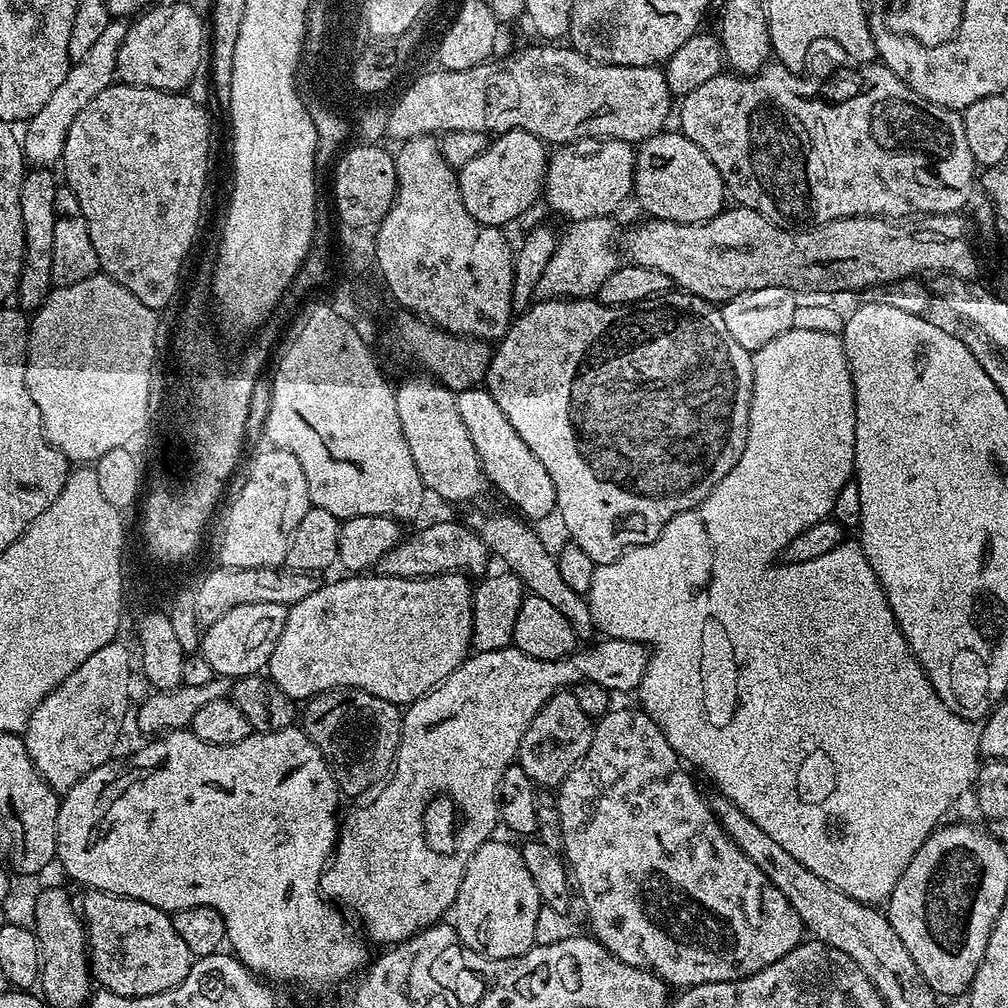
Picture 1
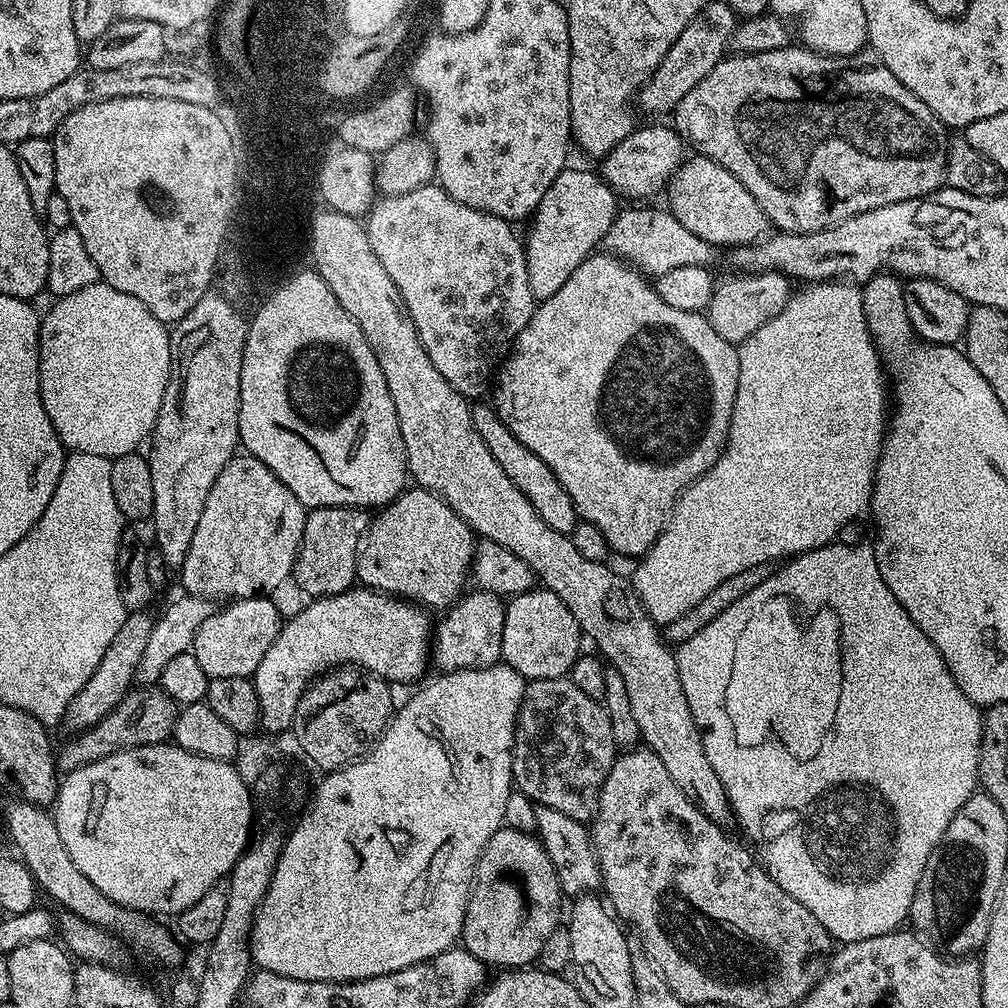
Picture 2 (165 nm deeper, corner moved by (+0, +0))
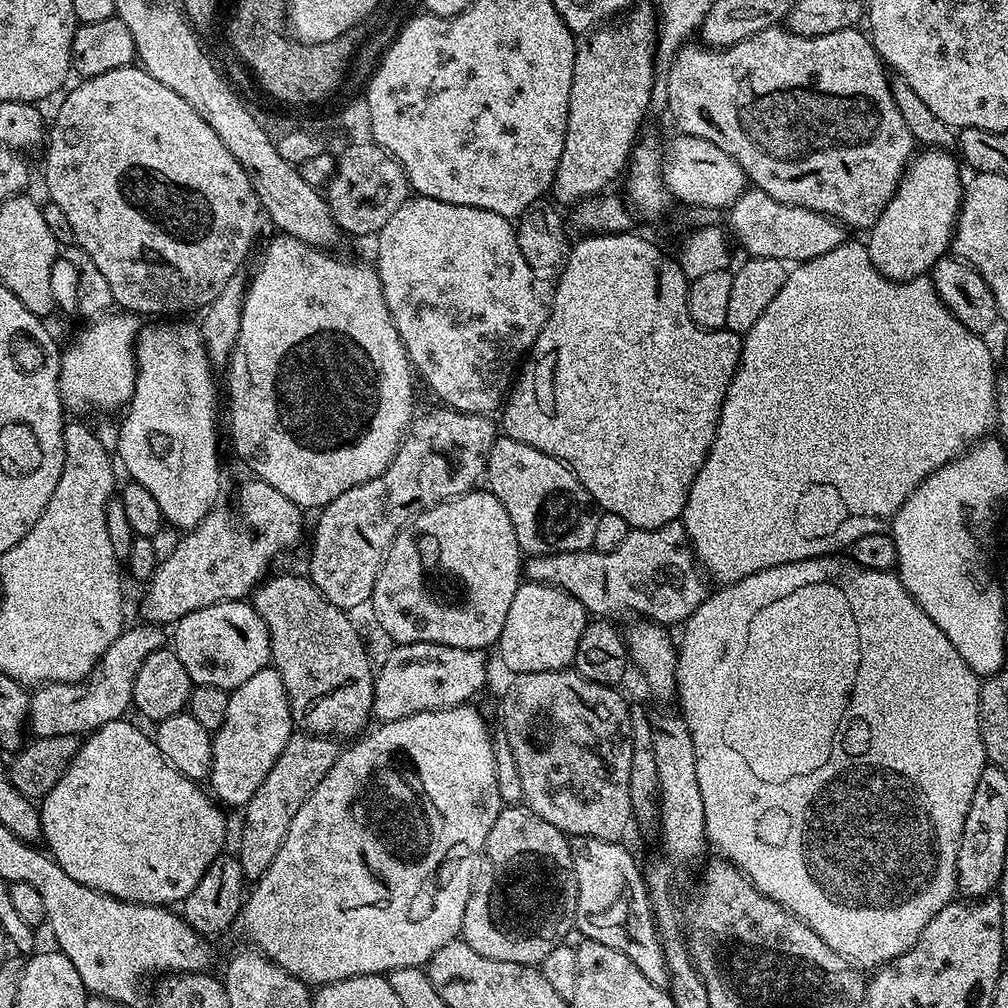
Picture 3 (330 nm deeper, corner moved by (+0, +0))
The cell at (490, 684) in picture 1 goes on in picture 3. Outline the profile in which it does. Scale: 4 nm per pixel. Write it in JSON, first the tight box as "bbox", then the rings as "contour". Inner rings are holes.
{"bbox":[238,702,502,986],"contour":[[[465,702],[455,708],[435,708],[376,726],[380,728],[373,727],[353,743],[357,743],[353,748],[345,752],[343,749],[337,755],[326,778],[322,778],[306,802],[298,806],[298,814],[294,814],[294,822],[290,822],[290,830],[286,830],[286,838],[274,862],[270,862],[270,870],[266,870],[266,874],[255,881],[253,888],[256,889],[247,893],[238,917],[239,923],[244,923],[245,934],[256,943],[253,945],[282,970],[297,976],[309,986],[323,986],[351,976],[378,976],[395,972],[397,968],[419,968],[427,965],[428,959],[442,950],[442,946],[461,935],[466,902],[470,902],[478,861],[490,834],[490,826],[494,826],[494,818],[498,818],[502,807],[494,766],[493,733],[488,732],[483,714],[472,706]]]}

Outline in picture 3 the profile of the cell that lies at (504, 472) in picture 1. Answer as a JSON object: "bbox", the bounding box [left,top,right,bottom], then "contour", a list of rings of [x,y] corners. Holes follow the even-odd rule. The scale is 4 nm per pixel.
{"bbox":[486,435,594,556],"contour":[[[497,435],[488,455],[486,488],[510,514],[521,553],[546,556],[592,548],[594,527],[572,528],[590,509],[590,497],[564,461],[509,436]]]}

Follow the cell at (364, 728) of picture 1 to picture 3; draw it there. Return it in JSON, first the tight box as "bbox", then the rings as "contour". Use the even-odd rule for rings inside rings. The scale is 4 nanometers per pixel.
{"bbox":[250,575,374,737],"contour":[[[307,575],[274,576],[265,579],[251,593],[250,603],[268,627],[268,641],[272,651],[270,664],[279,671],[284,683],[293,725],[301,733],[313,736],[359,737],[369,727],[368,720],[373,719],[374,664],[372,668],[355,626],[348,621],[349,613],[324,599]]]}

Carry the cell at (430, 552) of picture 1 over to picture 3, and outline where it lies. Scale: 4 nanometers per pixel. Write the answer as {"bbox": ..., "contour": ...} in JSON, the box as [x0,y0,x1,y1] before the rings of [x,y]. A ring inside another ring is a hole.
{"bbox":[524,520,710,626],"contour":[[[672,520],[661,528],[633,528],[626,534],[622,546],[610,552],[591,548],[531,556],[525,561],[524,574],[531,583],[563,589],[578,598],[585,611],[593,615],[632,615],[632,618],[643,618],[663,626],[683,625],[710,595],[710,588],[704,585],[705,577],[680,520]]]}

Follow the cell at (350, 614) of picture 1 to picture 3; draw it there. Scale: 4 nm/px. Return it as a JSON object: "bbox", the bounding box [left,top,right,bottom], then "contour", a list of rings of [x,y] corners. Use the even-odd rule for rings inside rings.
{"bbox":[211,668,293,806],"contour":[[[263,668],[254,678],[246,678],[242,686],[231,689],[226,722],[212,738],[211,795],[224,806],[248,804],[293,734],[288,695],[277,669]]]}

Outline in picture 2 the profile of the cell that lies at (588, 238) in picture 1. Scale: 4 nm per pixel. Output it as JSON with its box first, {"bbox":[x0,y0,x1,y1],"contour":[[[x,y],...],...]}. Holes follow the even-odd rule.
{"bbox":[602,206,714,277],"contour":[[[644,206],[630,207],[632,208],[626,211],[623,209],[617,213],[614,222],[604,236],[602,244],[603,247],[607,247],[605,248],[607,251],[613,252],[617,257],[629,260],[635,267],[653,277],[661,276],[668,270],[674,270],[677,266],[707,265],[709,263],[708,260],[714,252],[713,247],[682,226],[671,212],[662,208],[658,210],[656,208],[640,208]]]}

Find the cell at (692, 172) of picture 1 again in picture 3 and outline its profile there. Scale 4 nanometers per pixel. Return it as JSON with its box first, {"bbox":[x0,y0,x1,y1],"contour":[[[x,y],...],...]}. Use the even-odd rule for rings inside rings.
{"bbox":[727,186,846,262],"contour":[[[755,186],[749,187],[736,199],[727,218],[732,223],[733,234],[744,243],[747,255],[752,258],[761,256],[785,262],[803,262],[830,254],[830,250],[846,240],[845,225],[839,220],[793,204],[780,204]]]}

